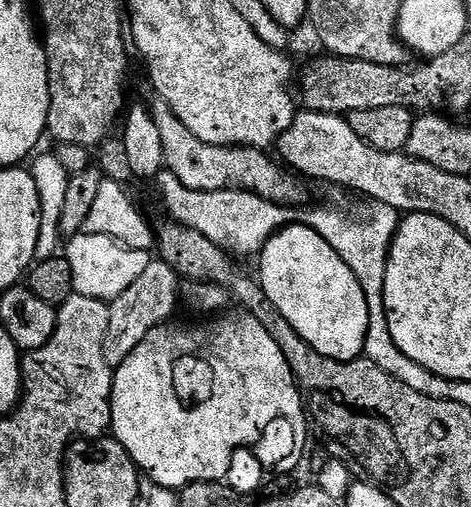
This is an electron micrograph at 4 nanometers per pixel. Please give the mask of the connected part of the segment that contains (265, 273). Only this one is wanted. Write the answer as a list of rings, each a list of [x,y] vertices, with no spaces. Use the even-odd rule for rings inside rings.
[[[295,223],[287,225],[274,233],[266,244],[262,246],[261,253],[257,254],[258,273],[256,280],[261,285],[264,295],[272,299],[276,311],[288,319],[288,323],[320,355],[337,361],[356,361],[366,352],[366,336],[368,335],[368,299],[364,299],[364,287],[352,275],[348,263],[332,251],[332,247],[316,231],[307,225]]]

